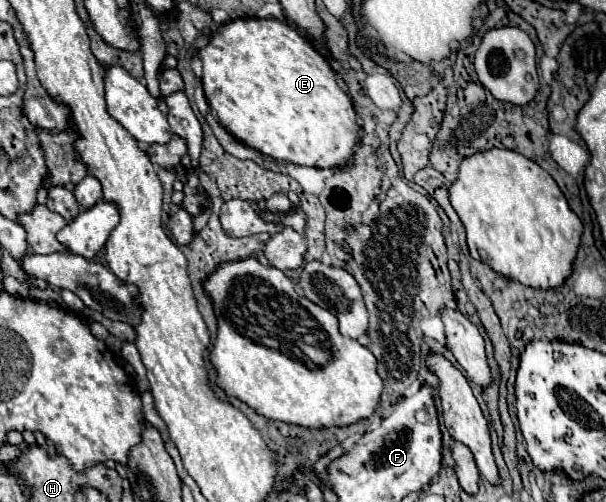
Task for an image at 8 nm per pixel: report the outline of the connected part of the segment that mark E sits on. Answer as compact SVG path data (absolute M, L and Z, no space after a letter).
M248 18L232 20L216 28L208 46L198 50L202 60L202 84L204 94L222 122L222 126L234 134L246 146L296 166L314 168L346 168L360 144L360 126L350 96L338 86L336 74L328 60L314 50L304 36L280 20Z

